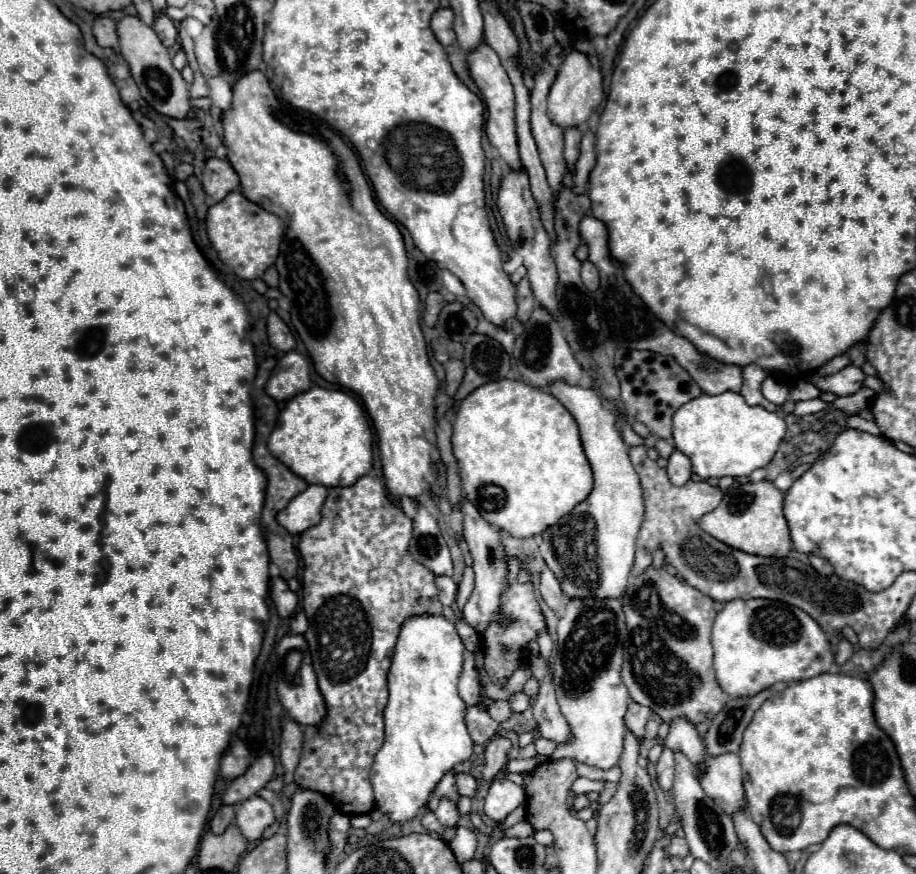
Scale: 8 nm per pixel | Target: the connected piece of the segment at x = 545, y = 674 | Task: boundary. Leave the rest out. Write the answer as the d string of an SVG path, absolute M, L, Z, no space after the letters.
M537 656L535 660L531 660L531 670L541 686L537 700L533 702L533 716L539 724L539 734L543 738L549 738L549 740L555 740L557 744L561 744L569 738L571 732L569 732L567 720L561 716L561 710L557 706L549 664L543 656Z

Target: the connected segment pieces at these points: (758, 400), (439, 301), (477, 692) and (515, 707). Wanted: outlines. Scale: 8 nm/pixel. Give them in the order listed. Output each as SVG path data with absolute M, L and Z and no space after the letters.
M747 364L743 368L743 388L741 388L741 396L751 404L751 406L763 406L767 410L775 410L777 406L773 406L771 402L767 402L761 394L761 382L769 376L769 370L759 368L757 364Z
M431 292L425 300L425 312L423 312L423 320L427 326L435 326L437 324L437 316L443 308L443 296L439 292Z
M471 652L465 654L463 672L459 678L459 696L467 706L479 706L481 704L481 682L479 672L475 668L475 658Z
M517 692L507 702L509 702L509 706L511 706L513 712L525 712L529 708L529 704L531 704L531 698L525 692Z

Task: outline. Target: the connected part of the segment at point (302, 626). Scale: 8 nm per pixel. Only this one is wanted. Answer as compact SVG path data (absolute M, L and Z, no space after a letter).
M297 612L293 618L291 618L291 632L293 634L303 634L307 630L307 616L303 612Z

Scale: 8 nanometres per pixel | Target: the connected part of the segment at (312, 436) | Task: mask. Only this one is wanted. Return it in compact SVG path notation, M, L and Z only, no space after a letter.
M313 386L287 402L269 436L269 452L307 484L349 486L373 466L373 434L359 402L343 390Z

